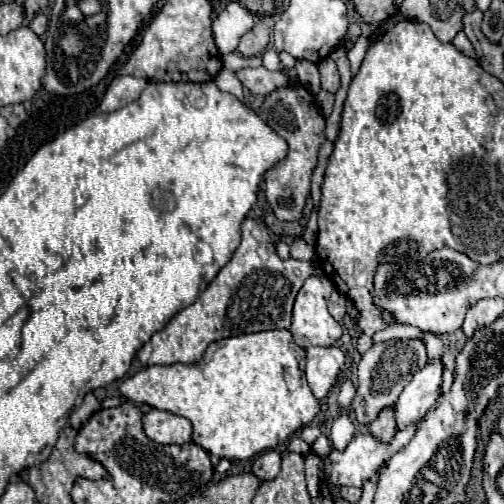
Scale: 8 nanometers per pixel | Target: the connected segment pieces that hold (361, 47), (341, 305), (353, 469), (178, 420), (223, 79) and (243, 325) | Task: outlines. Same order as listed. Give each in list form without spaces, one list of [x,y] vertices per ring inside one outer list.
[[[360,36],[356,40],[356,44],[348,50],[348,60],[350,60],[350,66],[352,66],[352,74],[356,74],[356,70],[360,68],[362,58],[366,54],[366,48],[368,48],[368,40],[366,40],[366,36]]]
[[[332,292],[328,310],[330,310],[330,314],[332,314],[338,322],[342,322],[342,318],[346,316],[346,296],[340,294],[340,292]]]
[[[412,422],[412,424],[406,426],[406,428],[398,428],[396,434],[394,434],[394,438],[392,438],[390,442],[378,440],[378,438],[372,436],[370,432],[360,432],[360,434],[356,434],[344,452],[332,450],[330,456],[326,458],[326,462],[324,462],[326,480],[332,482],[334,486],[356,486],[356,488],[362,488],[364,482],[374,480],[376,472],[382,468],[384,462],[388,462],[396,452],[400,452],[400,450],[414,438],[414,434],[416,434],[416,430],[418,430],[418,424],[420,424],[420,422]]]
[[[148,410],[142,416],[142,424],[144,424],[146,436],[158,444],[190,442],[192,426],[182,416],[162,412],[162,410]]]
[[[224,68],[224,70],[216,76],[216,84],[218,84],[218,88],[220,88],[222,92],[228,92],[228,94],[236,96],[238,100],[244,100],[244,86],[242,86],[242,82],[236,78],[234,70]]]
[[[254,218],[242,220],[240,234],[242,240],[232,260],[218,272],[218,276],[198,296],[198,300],[180,310],[164,330],[156,332],[140,348],[138,360],[142,364],[192,364],[202,358],[206,346],[214,340],[290,328],[292,306],[298,290],[308,277],[322,272],[322,268],[317,263],[304,260],[282,260],[276,254],[266,224]]]

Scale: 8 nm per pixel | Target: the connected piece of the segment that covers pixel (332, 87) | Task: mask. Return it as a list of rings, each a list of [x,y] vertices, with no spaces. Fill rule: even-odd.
[[[324,58],[320,64],[320,76],[322,76],[322,88],[328,92],[336,92],[340,88],[340,74],[336,68],[336,62],[332,58]]]

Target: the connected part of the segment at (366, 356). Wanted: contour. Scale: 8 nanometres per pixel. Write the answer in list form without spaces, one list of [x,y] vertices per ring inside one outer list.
[[[388,340],[388,342],[374,344],[368,352],[364,352],[358,364],[360,386],[352,400],[352,410],[356,412],[358,422],[370,424],[382,408],[396,404],[402,388],[412,380],[412,376],[426,362],[428,362],[426,348],[424,348],[424,342],[420,340]]]

